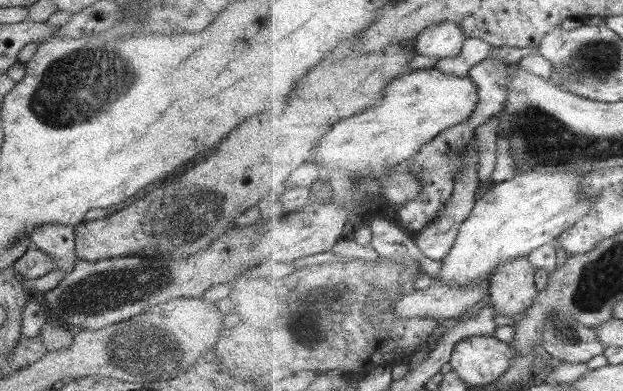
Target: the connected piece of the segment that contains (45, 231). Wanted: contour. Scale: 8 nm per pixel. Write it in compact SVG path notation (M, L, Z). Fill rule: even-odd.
M49 225L38 227L28 236L39 250L57 262L56 270L69 270L76 264L75 232L72 225Z

